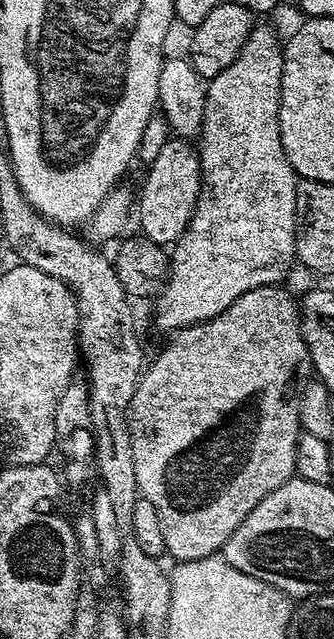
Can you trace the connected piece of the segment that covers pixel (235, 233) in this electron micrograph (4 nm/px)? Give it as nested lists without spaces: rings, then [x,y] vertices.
[[[257,25],[243,49],[239,49],[239,57],[223,73],[208,80],[206,113],[199,134],[201,192],[187,229],[172,244],[169,279],[155,299],[157,323],[168,333],[214,319],[251,289],[284,284],[293,263],[295,267],[299,177],[293,172],[291,161],[287,161],[277,116],[284,64],[282,36]]]

